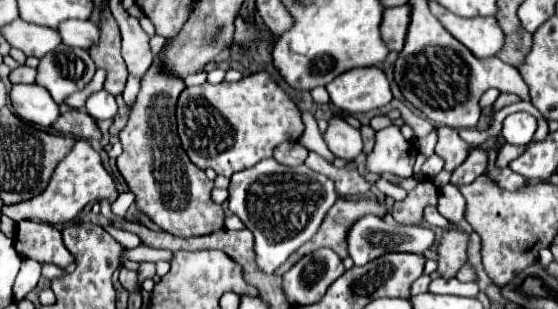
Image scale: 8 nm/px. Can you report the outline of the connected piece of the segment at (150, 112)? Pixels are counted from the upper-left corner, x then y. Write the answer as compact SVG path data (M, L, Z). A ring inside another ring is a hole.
M155 57L153 67L141 81L141 91L131 109L127 127L119 135L123 155L117 159L117 169L135 195L137 209L159 225L159 229L175 237L195 237L223 229L225 213L223 207L211 199L213 181L207 179L203 169L191 163L177 137L175 107L183 89L185 83L179 81L179 77L159 71L159 59Z

